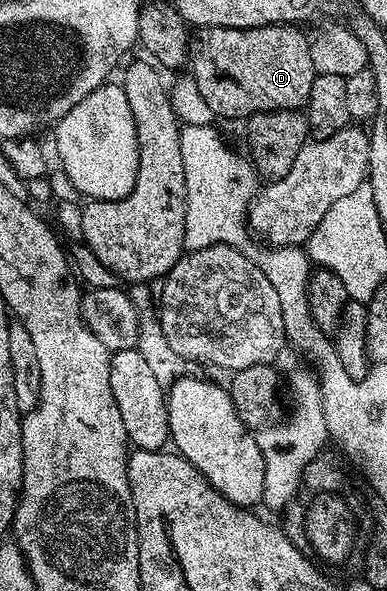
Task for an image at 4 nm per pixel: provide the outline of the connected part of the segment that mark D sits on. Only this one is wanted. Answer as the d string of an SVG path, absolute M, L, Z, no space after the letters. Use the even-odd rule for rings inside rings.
M279 24L251 30L203 26L193 31L188 70L215 116L245 120L256 112L305 107L315 71L311 39L298 30L294 24Z

